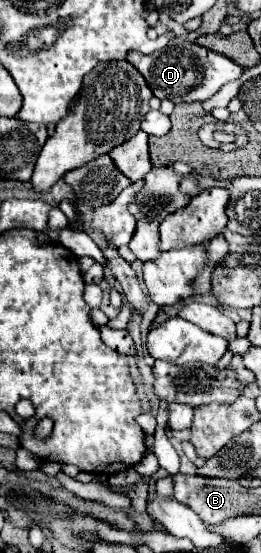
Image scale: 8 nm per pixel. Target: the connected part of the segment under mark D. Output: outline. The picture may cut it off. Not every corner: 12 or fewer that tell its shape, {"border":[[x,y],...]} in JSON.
{"border":[[194,42],[128,52],[156,98],[208,100],[244,68]]}

